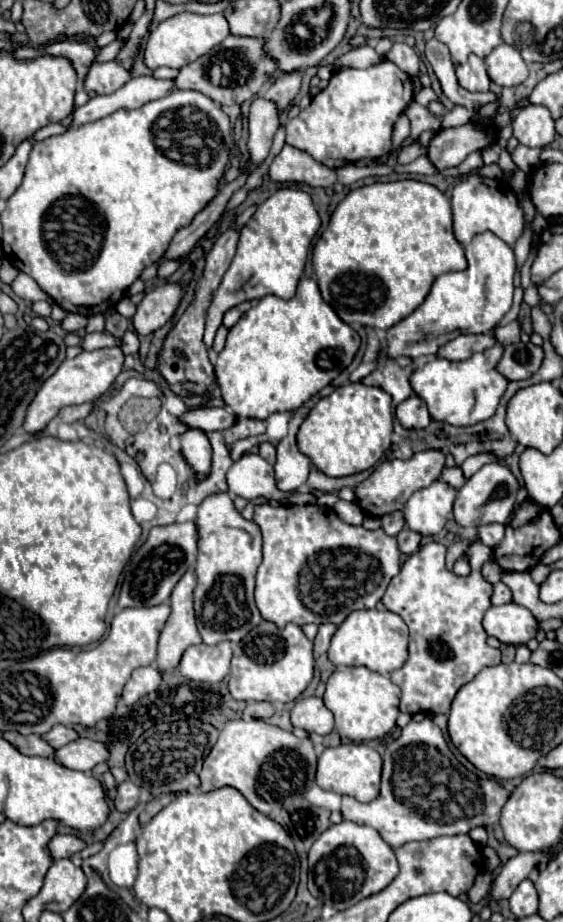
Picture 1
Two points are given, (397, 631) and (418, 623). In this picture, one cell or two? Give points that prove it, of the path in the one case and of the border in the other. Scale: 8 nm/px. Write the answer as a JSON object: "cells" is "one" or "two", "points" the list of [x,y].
{"cells":"two","points":[[386,609],[394,612],[394,614],[398,614],[409,628],[408,661],[399,670],[394,670],[389,675]]}

